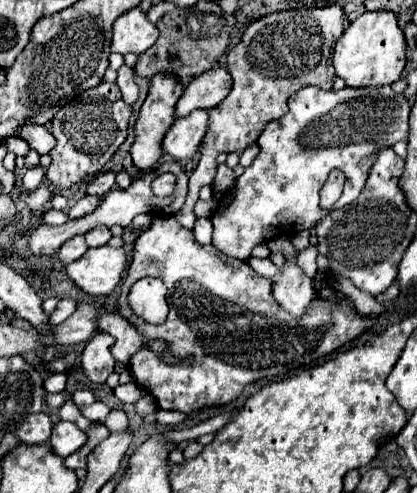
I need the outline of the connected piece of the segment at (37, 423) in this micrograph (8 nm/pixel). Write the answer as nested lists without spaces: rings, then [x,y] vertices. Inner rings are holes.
[[[39,412],[39,414],[27,416],[21,422],[17,436],[25,444],[45,444],[45,442],[49,442],[51,428],[53,428],[53,420],[49,418],[49,414]]]

